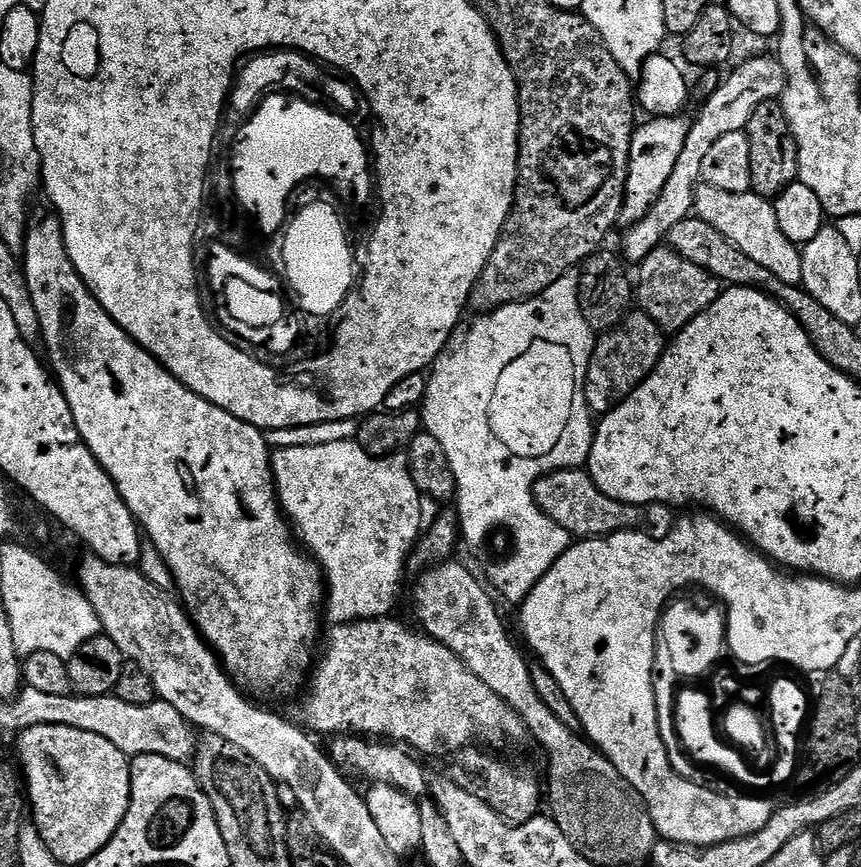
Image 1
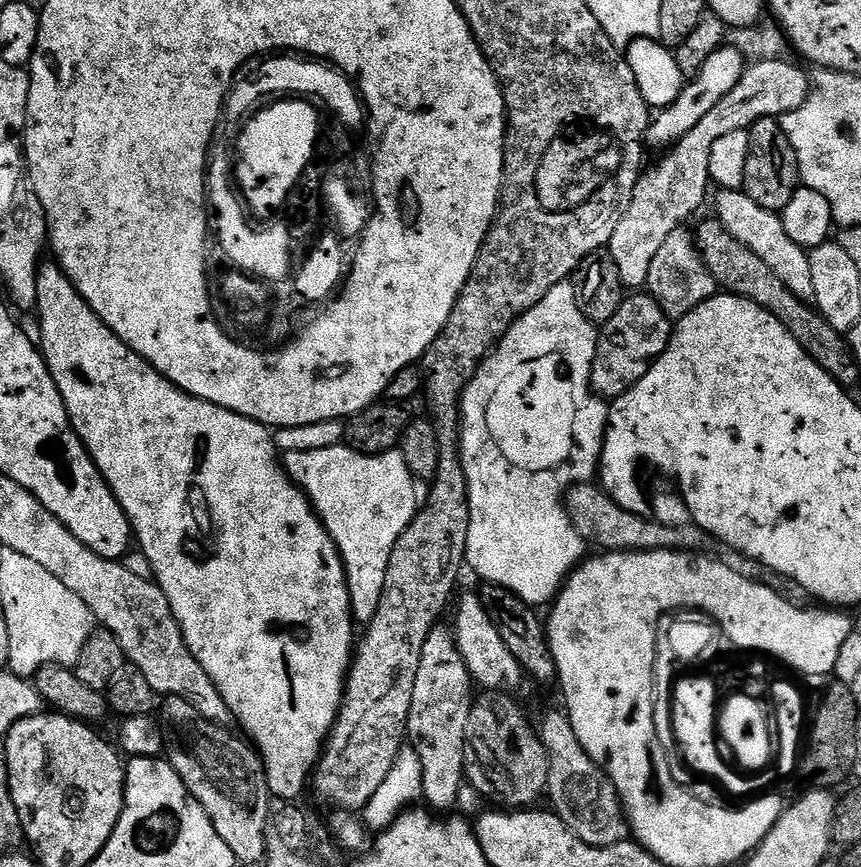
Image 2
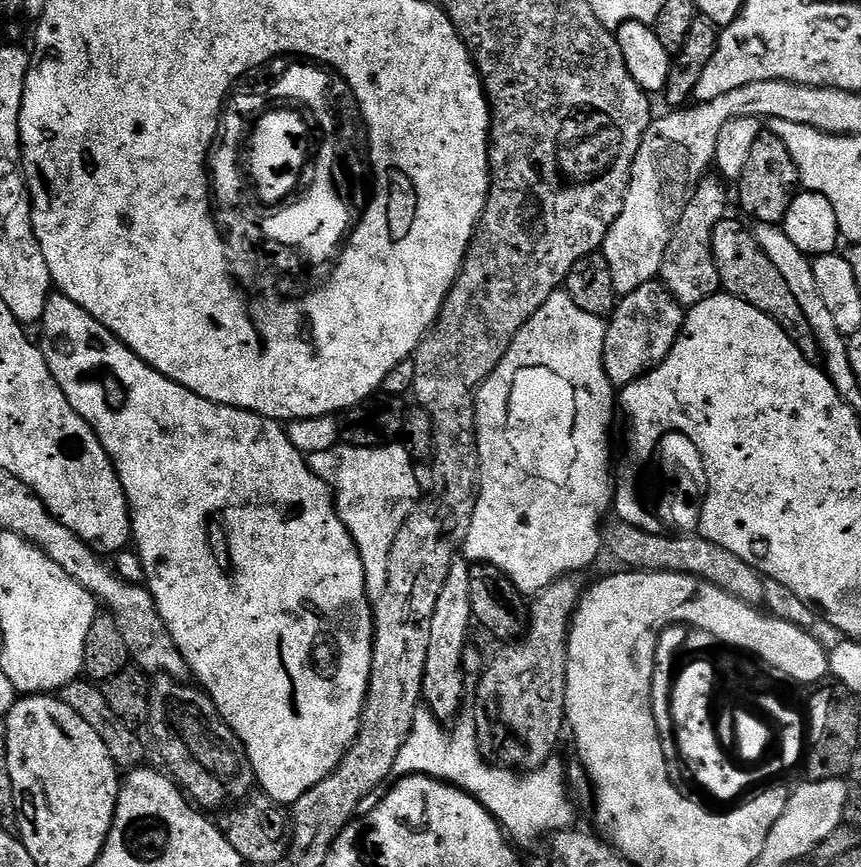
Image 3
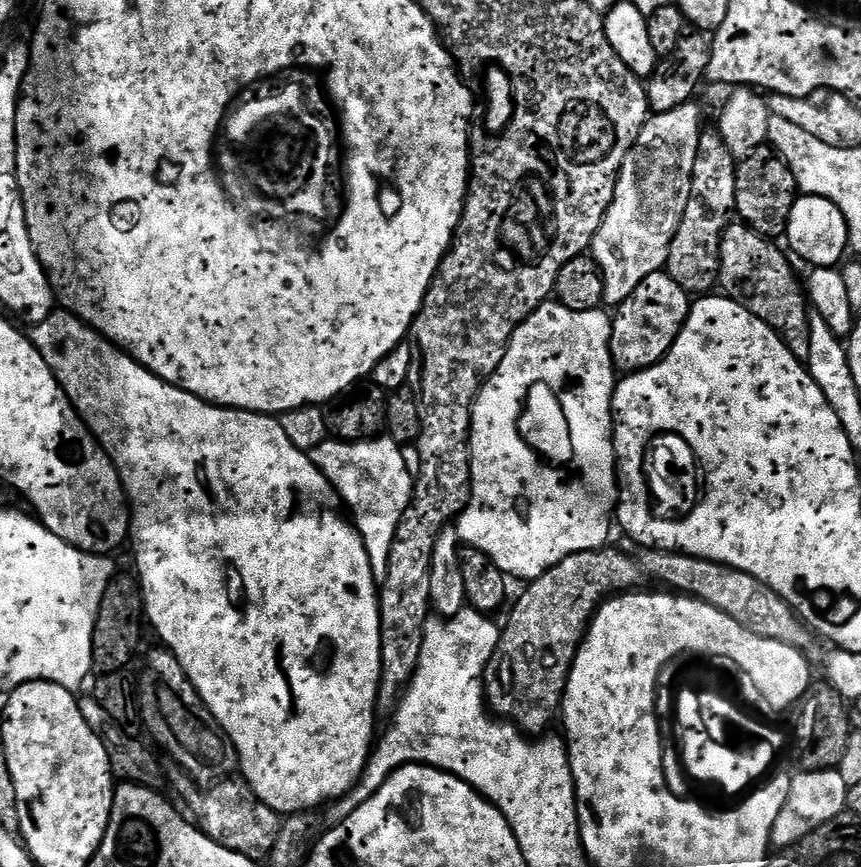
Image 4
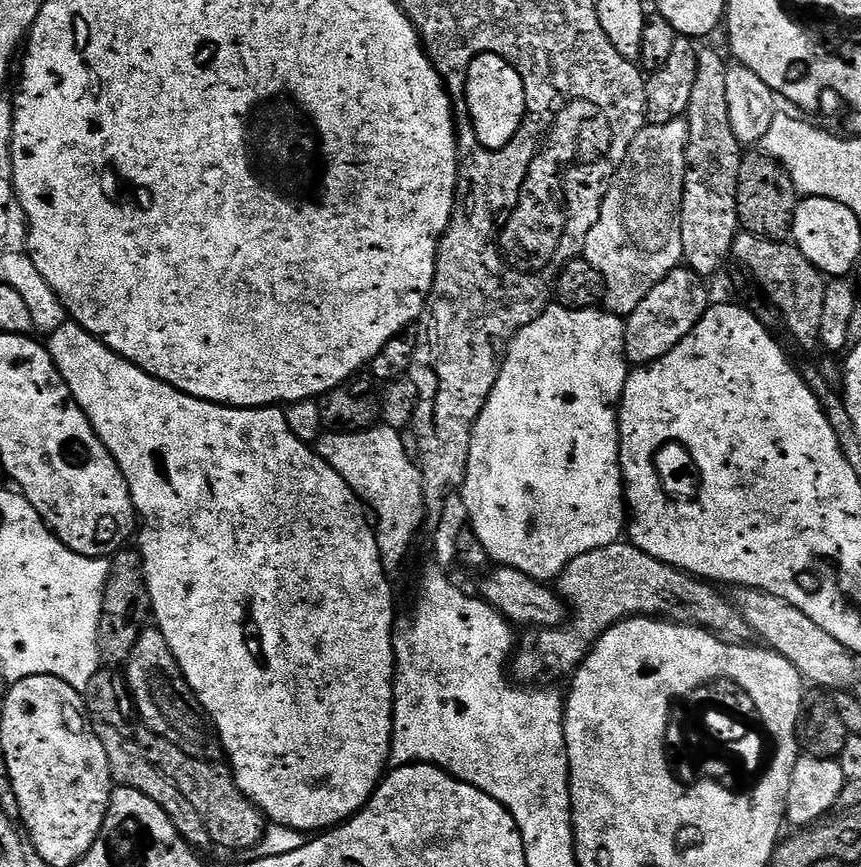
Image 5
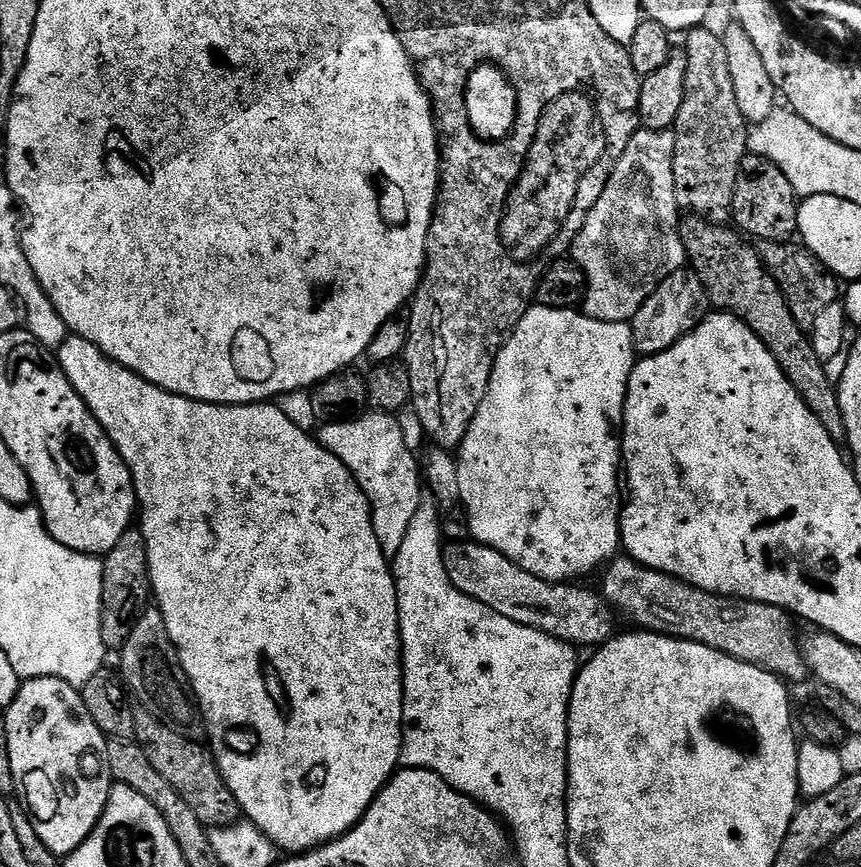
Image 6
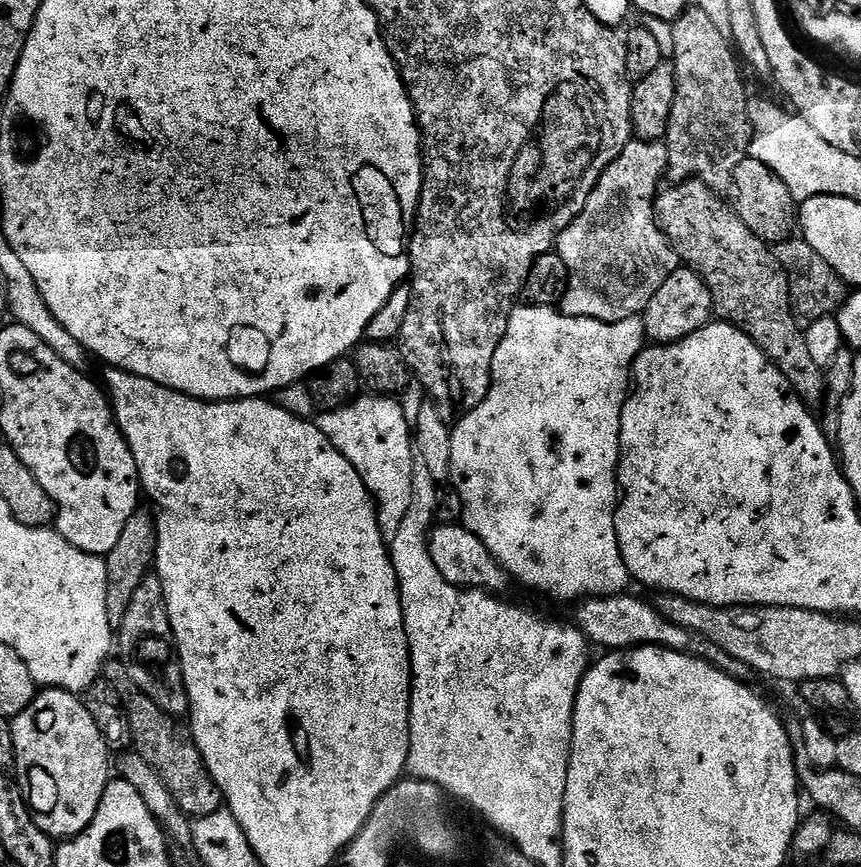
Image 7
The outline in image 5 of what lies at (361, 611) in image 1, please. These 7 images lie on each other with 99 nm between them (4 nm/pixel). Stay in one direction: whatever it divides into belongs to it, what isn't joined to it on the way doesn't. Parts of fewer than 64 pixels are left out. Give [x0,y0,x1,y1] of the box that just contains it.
[314,426,426,574]

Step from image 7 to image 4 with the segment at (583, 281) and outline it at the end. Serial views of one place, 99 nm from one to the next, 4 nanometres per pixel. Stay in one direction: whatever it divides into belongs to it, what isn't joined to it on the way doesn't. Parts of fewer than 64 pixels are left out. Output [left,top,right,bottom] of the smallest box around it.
[590,102,702,306]

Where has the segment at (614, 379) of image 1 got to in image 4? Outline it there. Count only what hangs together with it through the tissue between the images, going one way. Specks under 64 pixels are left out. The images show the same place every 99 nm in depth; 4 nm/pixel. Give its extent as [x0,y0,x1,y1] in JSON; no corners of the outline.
[612,270,693,373]

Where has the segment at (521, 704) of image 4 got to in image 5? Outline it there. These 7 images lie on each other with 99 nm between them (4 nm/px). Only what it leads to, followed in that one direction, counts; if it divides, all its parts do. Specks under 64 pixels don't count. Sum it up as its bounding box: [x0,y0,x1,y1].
[510,542,750,686]

